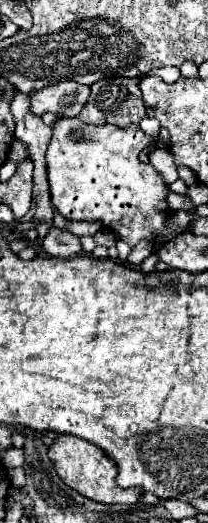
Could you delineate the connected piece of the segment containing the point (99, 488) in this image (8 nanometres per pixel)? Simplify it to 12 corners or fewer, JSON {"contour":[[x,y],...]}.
{"contour":[[75,435],[49,447],[57,475],[91,501],[139,503],[105,451]]}

